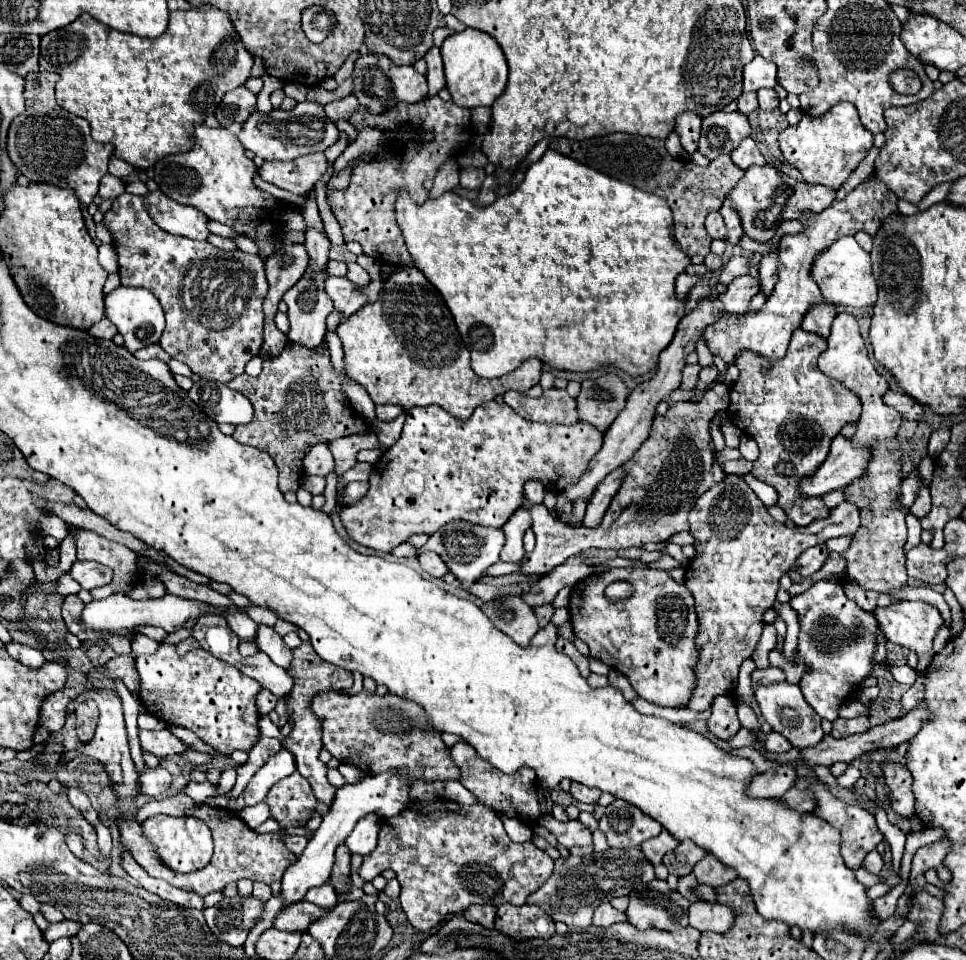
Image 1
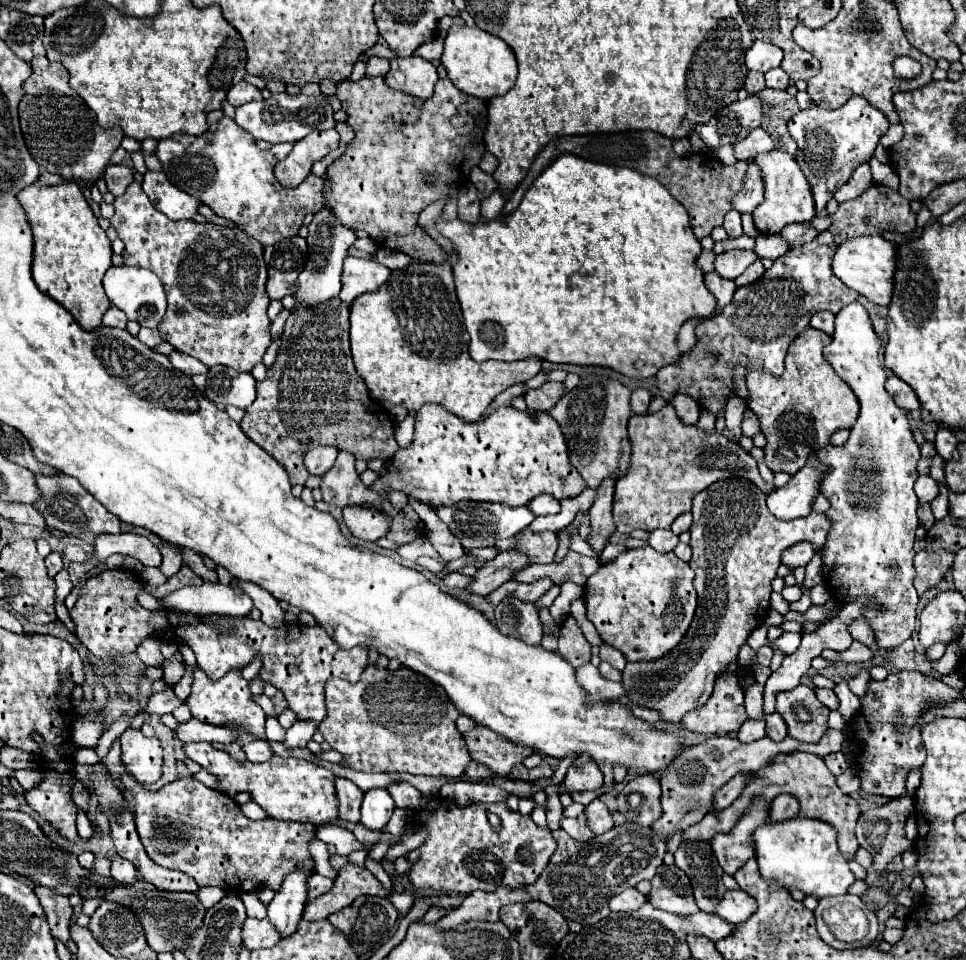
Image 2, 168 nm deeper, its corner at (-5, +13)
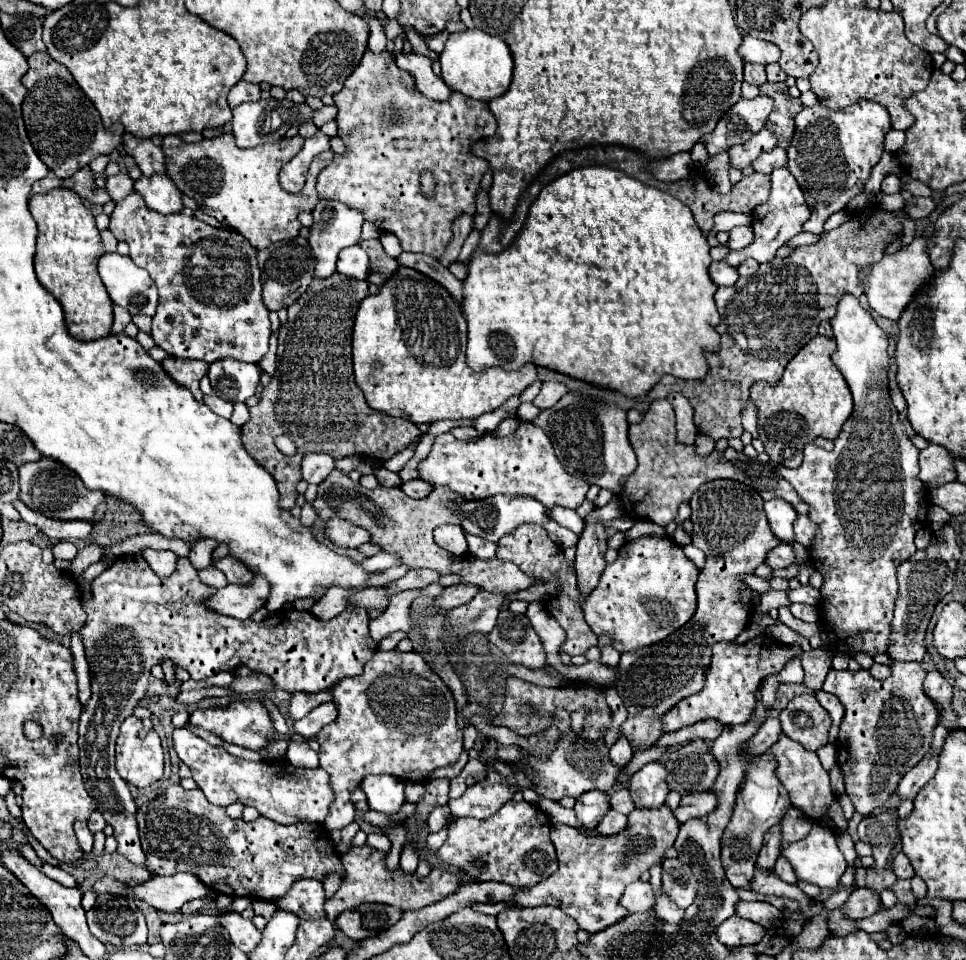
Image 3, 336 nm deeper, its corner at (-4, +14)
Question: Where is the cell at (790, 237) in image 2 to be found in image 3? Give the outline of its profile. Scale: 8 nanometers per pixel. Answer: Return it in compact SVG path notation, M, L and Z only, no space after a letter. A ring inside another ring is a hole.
M866 100L846 106L846 110L830 110L824 104L816 104L796 116L796 132L788 148L788 170L800 184L812 210L810 220L804 224L806 232L822 234L828 216L844 210L864 190L872 168L884 152L884 136L890 128L888 110Z

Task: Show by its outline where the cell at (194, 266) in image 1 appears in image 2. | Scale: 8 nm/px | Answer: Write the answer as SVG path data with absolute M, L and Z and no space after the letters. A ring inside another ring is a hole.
M133 181L129 189L115 199L115 215L111 217L111 227L117 231L119 239L125 243L123 261L125 265L151 269L163 283L167 293L167 313L159 323L161 337L171 343L177 351L187 353L207 367L225 365L237 371L251 371L265 355L271 333L269 333L269 297L265 293L267 267L263 261L263 245L243 233L241 229L229 229L213 223L195 221L173 221L159 213L141 189L141 183Z

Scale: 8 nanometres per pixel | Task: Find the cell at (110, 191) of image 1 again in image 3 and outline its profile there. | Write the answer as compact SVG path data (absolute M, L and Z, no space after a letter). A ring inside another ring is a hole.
M116 174L116 176L106 178L106 192L110 194L110 198L114 202L128 196L134 190L132 186L134 186L134 182L132 182L132 178L128 174Z

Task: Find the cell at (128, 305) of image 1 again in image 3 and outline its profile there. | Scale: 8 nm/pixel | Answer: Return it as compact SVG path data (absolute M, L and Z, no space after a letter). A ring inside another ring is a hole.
M106 252L98 260L98 274L114 304L126 308L130 314L154 316L158 304L156 284L130 256Z

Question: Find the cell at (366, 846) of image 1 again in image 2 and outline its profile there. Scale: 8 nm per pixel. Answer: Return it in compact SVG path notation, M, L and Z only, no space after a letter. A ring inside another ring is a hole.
M371 789L363 797L361 805L361 825L371 831L381 831L391 819L395 803L385 789Z

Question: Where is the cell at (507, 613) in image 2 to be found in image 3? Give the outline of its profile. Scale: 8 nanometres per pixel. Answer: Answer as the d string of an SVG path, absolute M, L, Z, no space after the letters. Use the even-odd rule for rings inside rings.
M510 610L500 612L496 628L488 632L486 638L514 664L526 666L530 670L546 666L546 652L526 616L512 614Z

